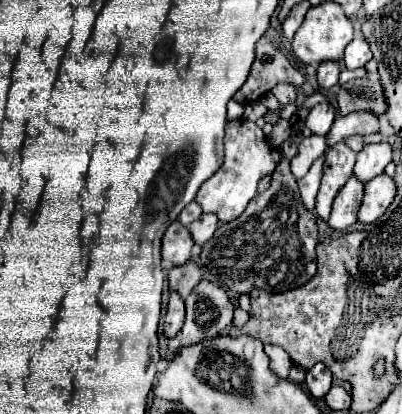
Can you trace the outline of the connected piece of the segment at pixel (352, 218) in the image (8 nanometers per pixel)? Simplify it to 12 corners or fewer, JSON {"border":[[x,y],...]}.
{"border":[[355,177],[339,191],[327,225],[351,227],[363,201]]}

